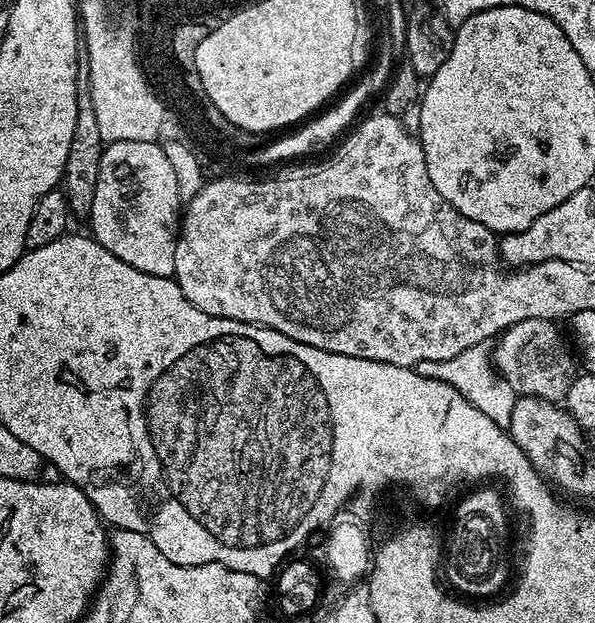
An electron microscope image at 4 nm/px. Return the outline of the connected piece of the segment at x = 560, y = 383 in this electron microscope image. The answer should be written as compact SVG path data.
M525 319L499 334L493 345L493 364L496 373L513 387L515 394L556 403L566 398L577 376L577 357L564 330L562 333L559 327L554 321Z

